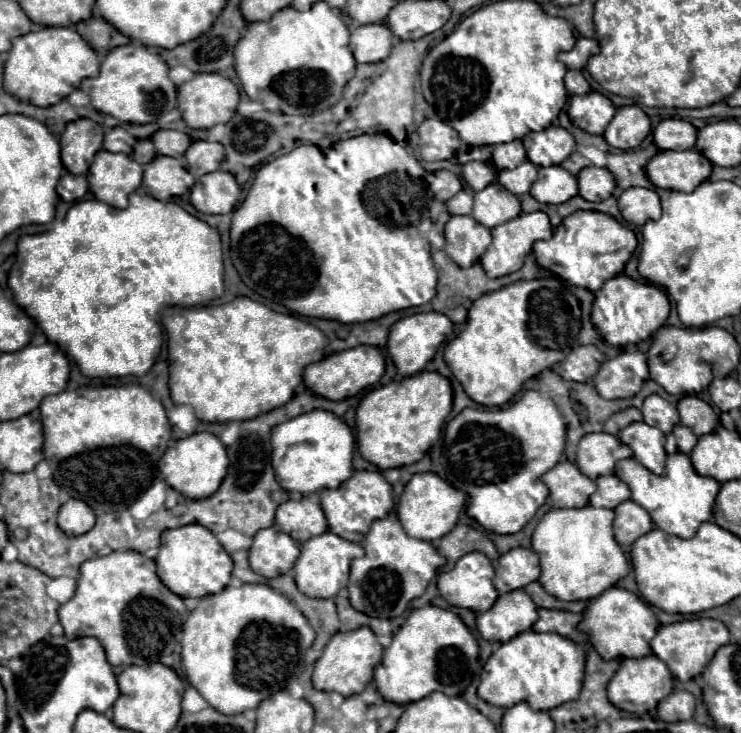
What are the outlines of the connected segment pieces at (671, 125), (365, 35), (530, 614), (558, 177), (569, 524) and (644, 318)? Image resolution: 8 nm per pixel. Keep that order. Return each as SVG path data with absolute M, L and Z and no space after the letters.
M682 118L662 120L654 130L654 144L660 150L688 150L696 144L696 128Z
M366 24L352 32L350 50L356 62L380 62L388 58L392 42L392 32L384 24Z
M512 590L512 592L506 592L502 596L498 596L496 604L488 612L482 612L478 616L476 628L478 628L478 632L480 632L480 636L484 640L490 640L490 642L508 642L516 634L520 634L524 630L530 630L536 620L538 620L538 608L532 602L532 598L524 590Z
M562 166L538 168L538 180L530 194L542 204L564 204L578 194L578 180Z
M584 506L578 510L550 510L538 522L532 534L532 548L540 556L540 584L542 588L564 602L592 600L616 586L630 570L628 560L616 544L614 532L614 510Z
M618 274L610 278L598 292L592 306L592 324L608 340L610 346L628 346L650 338L660 326L664 326L670 314L670 300L666 292L654 284L644 284Z

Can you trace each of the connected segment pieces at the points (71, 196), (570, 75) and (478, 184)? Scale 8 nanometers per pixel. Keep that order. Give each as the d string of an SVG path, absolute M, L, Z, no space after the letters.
M64 174L60 178L60 184L58 184L58 194L64 202L76 202L80 200L86 190L88 190L88 182L86 182L86 176L72 176L72 174Z
M568 70L564 76L564 84L568 88L570 94L588 94L590 92L590 84L586 82L584 74L580 70Z
M468 162L462 166L462 178L474 192L478 192L496 180L496 170L486 162Z

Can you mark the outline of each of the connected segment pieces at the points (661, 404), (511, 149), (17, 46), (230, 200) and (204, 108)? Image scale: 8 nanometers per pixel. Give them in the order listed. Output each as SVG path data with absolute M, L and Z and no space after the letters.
M652 394L644 400L644 406L642 406L642 416L644 416L644 422L646 424L652 424L656 428L660 428L664 434L670 434L672 428L676 424L680 424L678 420L678 412L676 412L676 406L670 404L668 400Z
M512 140L508 144L496 144L492 152L492 160L498 170L516 168L526 160L526 150L520 140Z
M43 26L12 40L8 60L4 64L4 88L8 94L34 106L52 106L73 92L88 76L98 76L100 60L96 52L82 40L76 28Z
M210 172L198 178L190 192L192 206L202 214L228 214L240 198L240 186L230 172Z
M196 74L194 80L184 82L178 86L178 110L182 112L182 118L190 128L208 130L216 124L226 124L232 120L236 106L240 102L238 88L232 80L220 76L220 74Z

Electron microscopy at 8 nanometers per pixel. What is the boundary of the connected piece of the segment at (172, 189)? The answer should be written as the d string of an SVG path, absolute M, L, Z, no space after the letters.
M156 156L150 164L144 166L142 188L146 194L156 196L158 200L170 200L172 196L186 194L194 184L194 176L182 168L180 160L170 156Z

